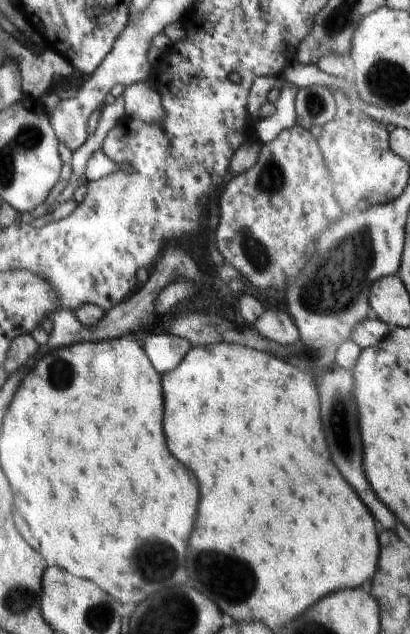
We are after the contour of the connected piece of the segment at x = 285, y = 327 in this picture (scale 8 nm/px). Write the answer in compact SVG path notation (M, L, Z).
M282 310L264 311L253 326L261 336L282 346L290 346L300 341L295 322Z

